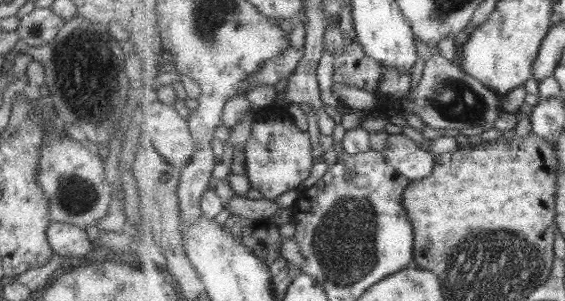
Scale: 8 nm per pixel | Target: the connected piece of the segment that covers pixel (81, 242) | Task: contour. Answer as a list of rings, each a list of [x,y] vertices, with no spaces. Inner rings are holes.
[[[51,221],[45,231],[46,239],[53,253],[81,257],[91,250],[94,243],[87,239],[85,229],[80,226]]]

